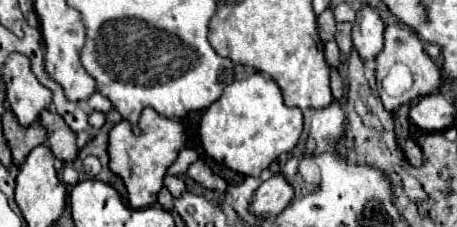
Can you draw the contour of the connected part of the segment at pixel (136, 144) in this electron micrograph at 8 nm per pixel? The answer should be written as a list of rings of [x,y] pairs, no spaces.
[[[146,108],[142,112],[138,126],[142,130],[140,136],[136,136],[132,132],[130,122],[126,122],[126,120],[116,124],[110,130],[108,154],[110,154],[112,172],[118,174],[126,184],[130,206],[132,208],[146,208],[146,206],[156,204],[156,196],[158,196],[160,188],[164,186],[164,176],[166,176],[168,168],[174,164],[174,160],[178,158],[178,152],[184,148],[186,128],[182,126],[182,122],[164,118],[164,116],[156,114],[152,108]]]

